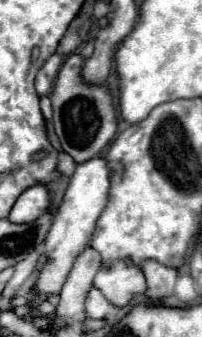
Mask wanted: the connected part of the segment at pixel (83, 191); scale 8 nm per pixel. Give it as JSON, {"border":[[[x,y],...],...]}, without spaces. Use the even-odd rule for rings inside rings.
{"border":[[[95,157],[91,161],[85,161],[81,165],[77,165],[67,191],[63,195],[63,201],[55,213],[53,225],[49,229],[49,235],[45,239],[45,247],[43,247],[43,255],[45,255],[45,263],[39,269],[37,281],[33,285],[37,295],[59,295],[63,281],[67,281],[67,273],[71,271],[71,265],[75,263],[75,257],[79,257],[79,253],[87,247],[91,233],[95,229],[95,221],[99,217],[99,213],[105,209],[107,205],[107,193],[109,193],[109,167],[105,163],[103,157]]]}

